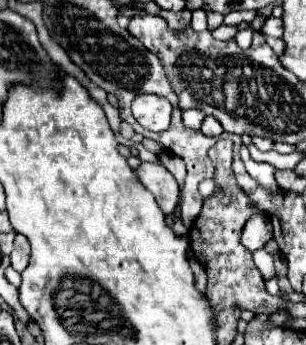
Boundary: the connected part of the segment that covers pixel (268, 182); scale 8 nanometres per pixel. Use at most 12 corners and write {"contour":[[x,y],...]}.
{"contour":[[241,147],[241,159],[251,177],[271,193],[279,193],[275,169],[253,161],[249,149]]}

